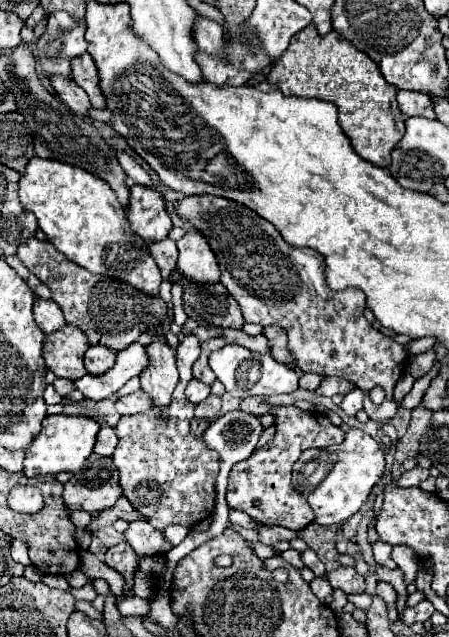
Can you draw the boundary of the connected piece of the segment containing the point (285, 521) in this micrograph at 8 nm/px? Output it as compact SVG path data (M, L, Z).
M259 396L247 397L241 402L239 408L258 417L272 413L276 419L274 421L276 433L266 447L256 449L246 461L240 461L230 471L230 483L228 483L228 493L226 493L228 505L244 511L252 521L262 523L262 525L270 525L270 527L280 525L292 531L300 531L308 527L314 521L314 511L310 509L308 501L300 493L294 491L290 483L292 465L298 461L300 453L310 447L326 449L326 447L342 443L344 431L332 425L324 413L302 411L298 407L270 405L262 401Z

